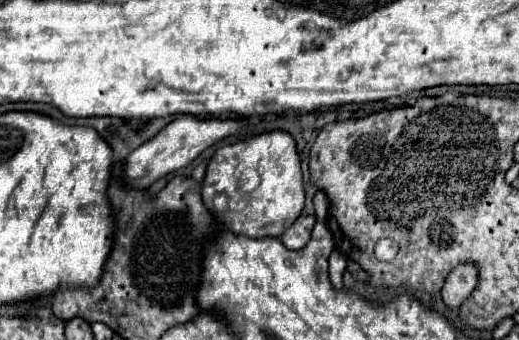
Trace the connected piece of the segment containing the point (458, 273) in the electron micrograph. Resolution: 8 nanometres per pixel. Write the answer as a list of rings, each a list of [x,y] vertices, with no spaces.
[[[461,264],[457,266],[445,280],[445,286],[441,290],[441,298],[445,306],[451,310],[457,310],[461,302],[473,292],[477,284],[477,270],[473,264]]]

